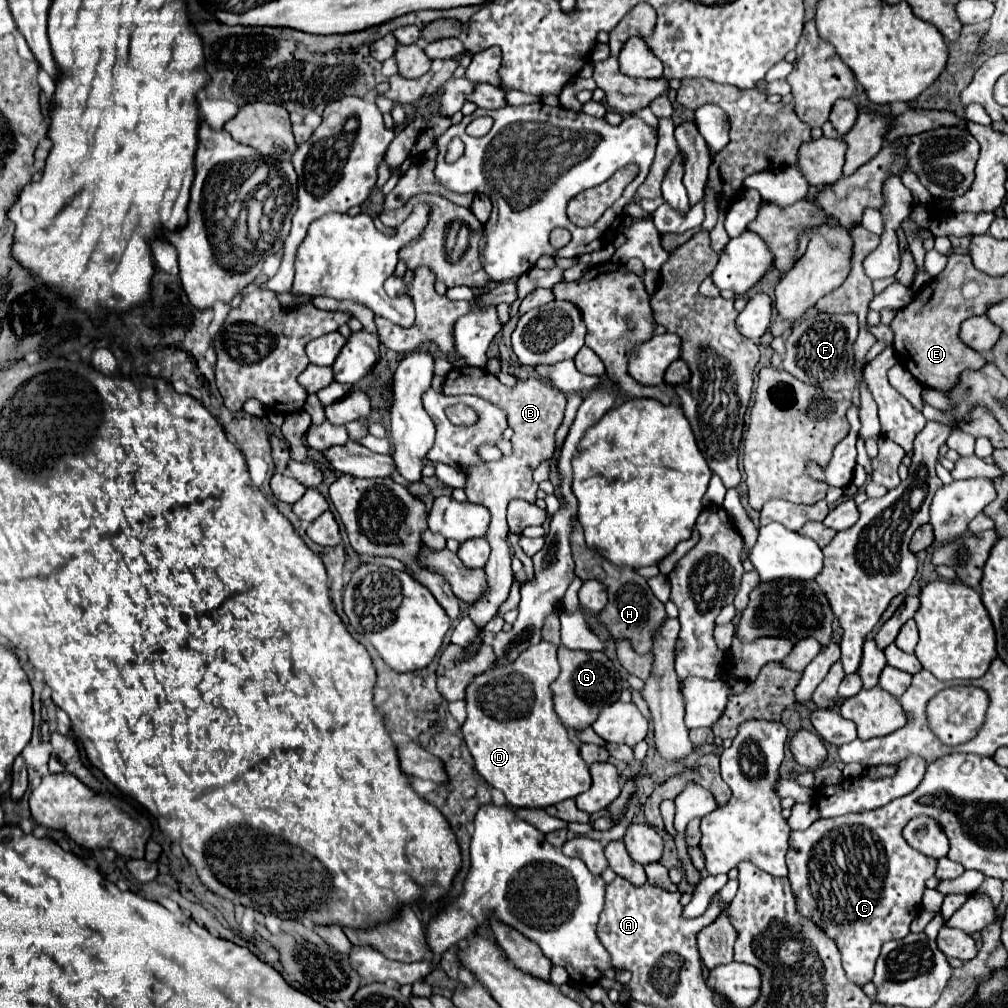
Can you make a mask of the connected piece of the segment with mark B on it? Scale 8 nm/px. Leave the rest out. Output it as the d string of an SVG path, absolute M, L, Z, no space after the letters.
M473 366L453 368L449 372L449 376L445 378L443 386L457 390L457 392L465 392L465 394L477 394L483 400L493 402L495 406L503 406L503 410L507 412L507 424L512 430L515 430L515 434L511 438L513 454L509 458L501 458L499 462L485 462L485 466L477 466L477 470L469 470L467 486L465 486L465 494L467 494L469 502L483 504L491 512L491 524L489 524L489 532L485 536L491 546L491 556L485 566L489 592L479 602L473 602L471 610L469 610L469 618L477 624L479 630L483 630L483 626L497 614L499 606L507 600L511 580L513 580L511 554L509 554L509 546L507 546L507 532L509 532L507 520L505 520L507 504L515 498L521 498L529 503L536 502L537 484L533 482L533 470L539 466L539 462L551 458L551 454L553 454L553 448L555 448L553 434L563 420L565 394L561 394L559 390L549 386L547 382L541 382L539 378L529 378L525 382L519 380L515 388L509 388L509 386L503 386L497 380L497 376L485 372L483 368L473 368Z

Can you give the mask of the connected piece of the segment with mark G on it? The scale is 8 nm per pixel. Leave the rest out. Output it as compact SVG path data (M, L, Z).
M559 646L559 666L561 666L561 672L557 680L551 684L555 712L567 728L585 730L597 720L599 712L605 706L619 700L621 674L617 672L615 664L603 652L569 650L565 646Z

